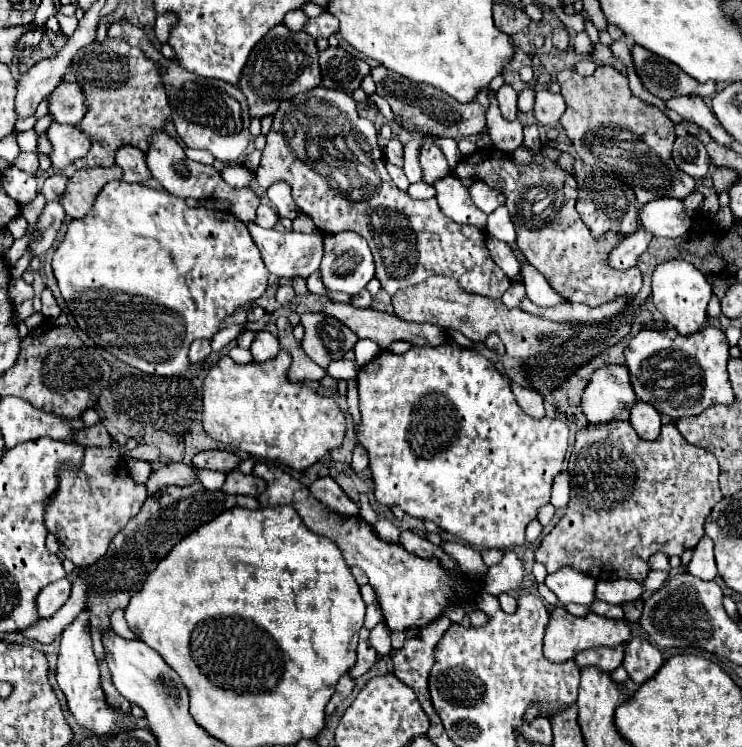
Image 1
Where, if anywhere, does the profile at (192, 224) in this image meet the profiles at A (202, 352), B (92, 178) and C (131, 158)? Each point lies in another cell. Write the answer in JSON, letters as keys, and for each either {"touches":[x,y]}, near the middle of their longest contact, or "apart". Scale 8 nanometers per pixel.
{"A":{"touches":[190,346]},"B":{"touches":[95,199]},"C":{"touches":[131,182]}}

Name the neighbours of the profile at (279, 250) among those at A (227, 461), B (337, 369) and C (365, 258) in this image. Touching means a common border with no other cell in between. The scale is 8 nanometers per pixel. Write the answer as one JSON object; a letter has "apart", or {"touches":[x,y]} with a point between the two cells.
{"A":"apart","B":"apart","C":{"touches":[323,252]}}

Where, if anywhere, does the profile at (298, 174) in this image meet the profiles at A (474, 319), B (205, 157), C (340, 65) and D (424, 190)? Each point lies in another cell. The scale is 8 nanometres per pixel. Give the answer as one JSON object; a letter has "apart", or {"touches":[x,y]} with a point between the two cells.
{"A":{"touches":[451,278]},"B":"apart","C":{"touches":[336,89]},"D":{"touches":[418,198]}}

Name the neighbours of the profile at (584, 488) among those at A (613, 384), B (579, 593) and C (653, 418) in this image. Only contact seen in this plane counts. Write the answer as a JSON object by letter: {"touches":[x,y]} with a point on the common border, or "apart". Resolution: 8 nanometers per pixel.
{"A":{"touches":[608,421]},"B":{"touches":[576,569]},"C":{"touches":[640,436]}}

